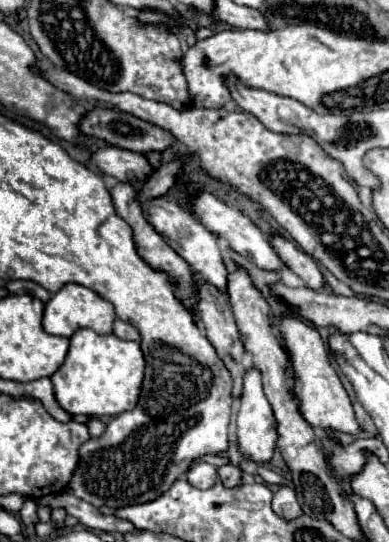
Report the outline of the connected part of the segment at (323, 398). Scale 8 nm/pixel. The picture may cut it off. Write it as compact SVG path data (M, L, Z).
M281 317L279 319L281 333L289 351L291 365L295 369L295 395L301 399L301 413L303 417L319 429L333 429L333 431L343 431L343 433L357 433L359 425L355 421L355 413L349 401L347 391L343 389L337 371L331 367L329 353L319 337L319 333L305 325L301 319L293 317Z

